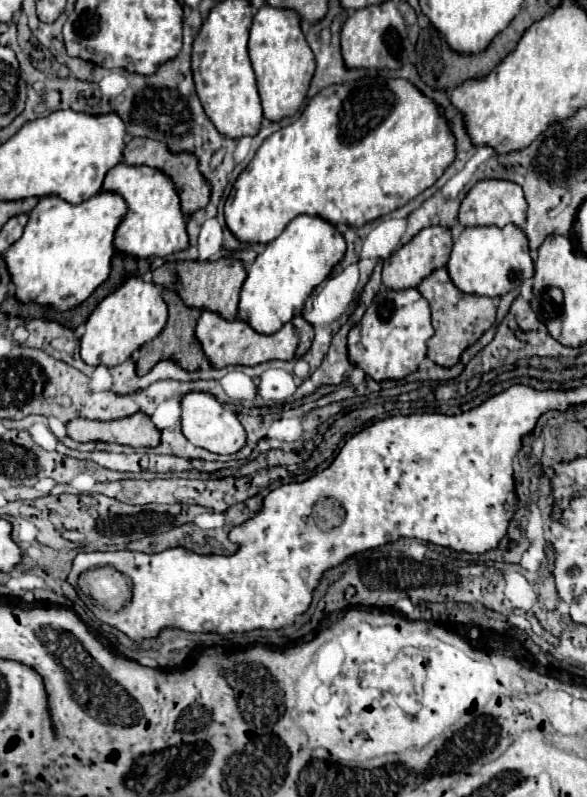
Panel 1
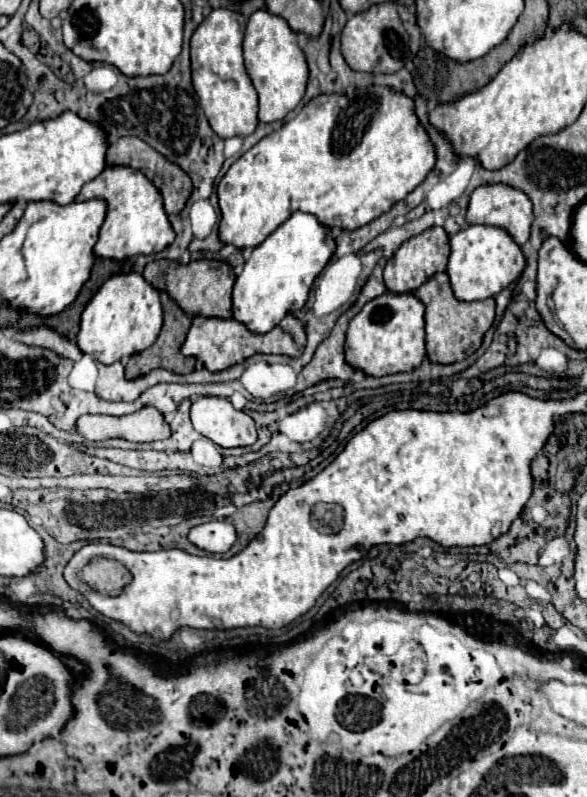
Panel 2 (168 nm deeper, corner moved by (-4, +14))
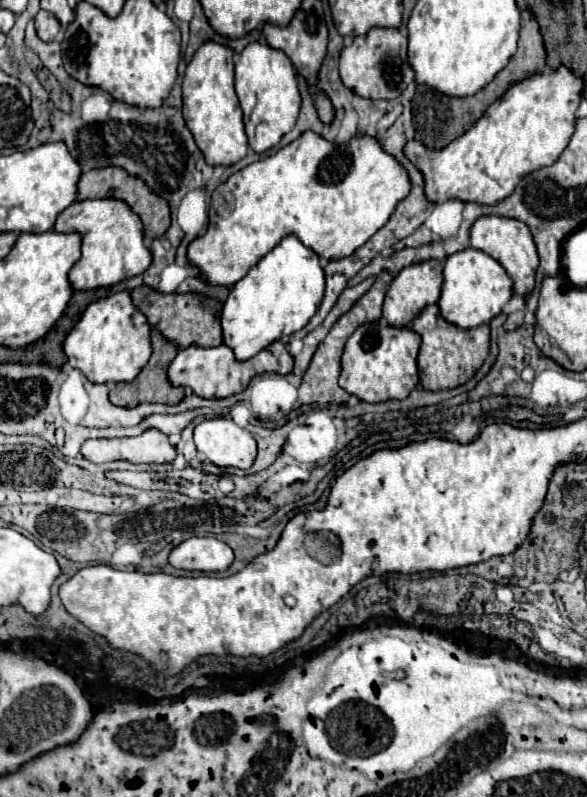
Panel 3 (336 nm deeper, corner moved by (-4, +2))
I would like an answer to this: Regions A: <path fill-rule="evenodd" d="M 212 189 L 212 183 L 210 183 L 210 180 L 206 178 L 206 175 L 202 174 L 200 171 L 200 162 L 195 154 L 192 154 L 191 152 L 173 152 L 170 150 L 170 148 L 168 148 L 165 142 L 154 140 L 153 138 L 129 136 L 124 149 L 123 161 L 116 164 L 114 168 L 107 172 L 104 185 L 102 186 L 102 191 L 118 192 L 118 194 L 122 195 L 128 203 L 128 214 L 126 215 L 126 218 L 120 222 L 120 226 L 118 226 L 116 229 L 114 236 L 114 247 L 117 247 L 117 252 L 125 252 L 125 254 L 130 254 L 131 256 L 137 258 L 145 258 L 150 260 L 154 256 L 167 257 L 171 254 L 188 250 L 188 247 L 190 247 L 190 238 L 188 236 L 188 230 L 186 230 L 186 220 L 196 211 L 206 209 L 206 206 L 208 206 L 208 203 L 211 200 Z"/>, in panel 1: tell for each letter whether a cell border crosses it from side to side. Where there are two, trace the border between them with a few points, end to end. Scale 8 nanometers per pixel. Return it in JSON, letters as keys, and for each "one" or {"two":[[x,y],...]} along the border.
{"A":{"two":[[123,161],[162,169],[173,180],[180,194],[181,211],[187,217]]}}

